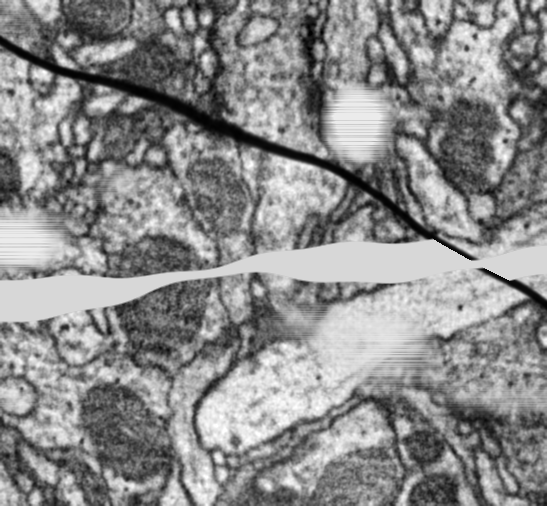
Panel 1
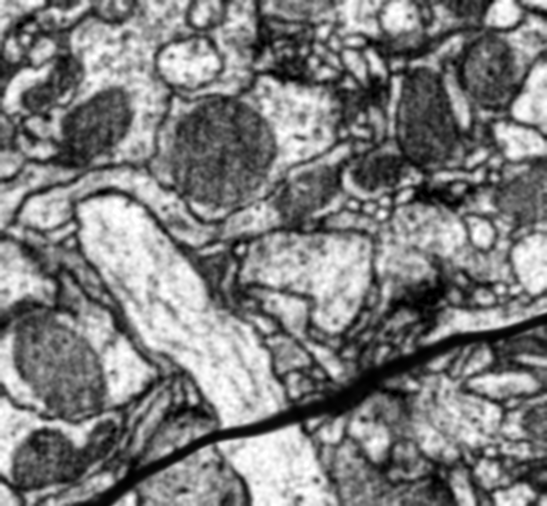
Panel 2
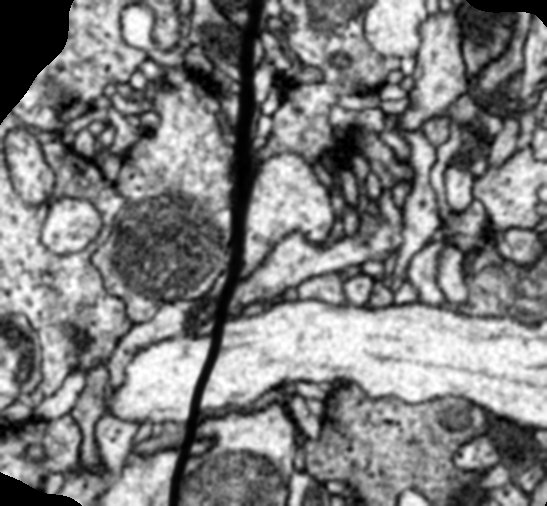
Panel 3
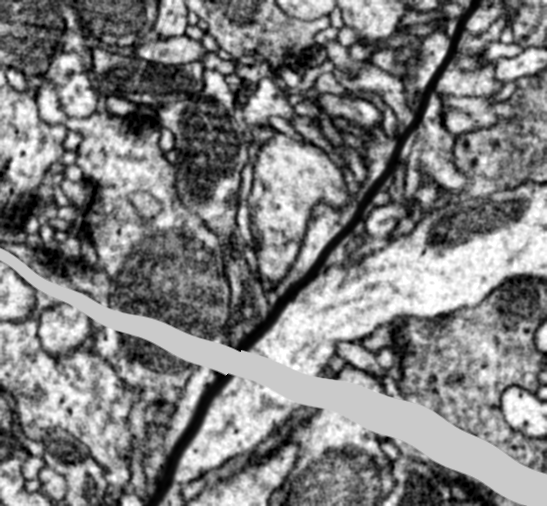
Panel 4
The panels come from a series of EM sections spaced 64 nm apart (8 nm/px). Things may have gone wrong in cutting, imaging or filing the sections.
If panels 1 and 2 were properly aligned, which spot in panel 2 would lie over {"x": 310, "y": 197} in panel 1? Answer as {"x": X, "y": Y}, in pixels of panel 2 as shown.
{"x": 318, "y": 299}

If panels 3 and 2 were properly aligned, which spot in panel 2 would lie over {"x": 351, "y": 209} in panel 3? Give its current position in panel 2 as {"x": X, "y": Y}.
{"x": 367, "y": 333}

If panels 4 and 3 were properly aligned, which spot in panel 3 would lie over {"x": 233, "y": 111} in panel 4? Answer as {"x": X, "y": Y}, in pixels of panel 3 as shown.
{"x": 262, "y": 108}

